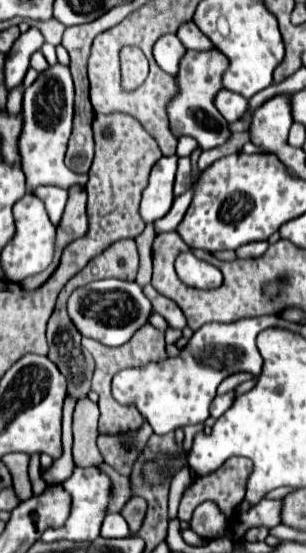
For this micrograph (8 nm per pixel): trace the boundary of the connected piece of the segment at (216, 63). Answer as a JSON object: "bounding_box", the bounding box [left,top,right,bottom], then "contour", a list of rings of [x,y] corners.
{"bounding_box":[167,49,231,149],"contour":[[[217,49],[203,51],[203,53],[199,53],[199,51],[185,53],[185,57],[181,59],[181,65],[179,65],[179,75],[177,75],[179,95],[167,107],[171,131],[177,137],[191,135],[193,139],[197,139],[197,143],[201,143],[203,149],[215,149],[229,141],[229,137],[231,137],[229,123],[223,119],[223,115],[213,105],[215,93],[223,87],[221,75],[229,67],[227,63],[229,63],[227,57],[223,53],[219,53]]]}

